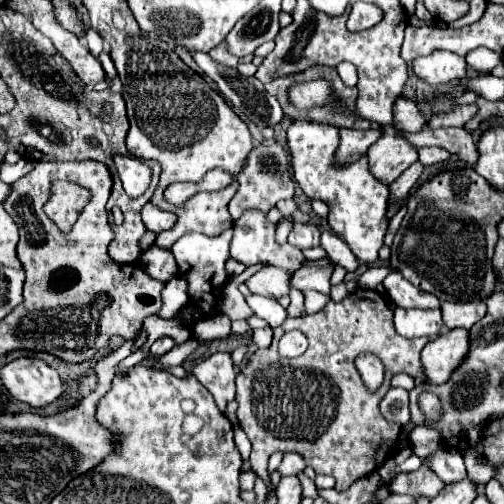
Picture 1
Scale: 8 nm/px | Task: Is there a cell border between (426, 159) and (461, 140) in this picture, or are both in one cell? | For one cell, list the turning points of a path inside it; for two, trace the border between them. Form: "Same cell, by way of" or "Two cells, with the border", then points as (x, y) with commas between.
Two cells, with the border (417, 149), (423, 147), (442, 147), (448, 150), (448, 152), (450, 152), (450, 154), (453, 157)

